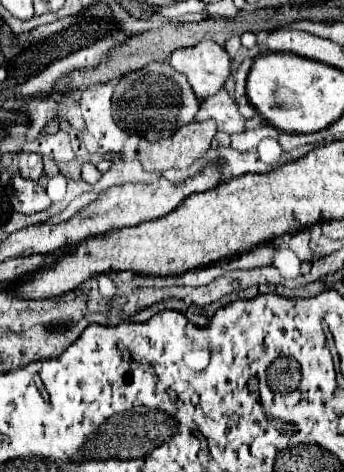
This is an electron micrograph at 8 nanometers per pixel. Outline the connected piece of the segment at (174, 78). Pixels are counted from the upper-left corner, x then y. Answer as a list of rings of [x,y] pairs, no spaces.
[[[150,62],[142,70],[130,72],[120,78],[112,96],[112,112],[116,124],[128,132],[138,134],[150,142],[166,138],[166,132],[172,134],[180,126],[194,120],[200,100],[190,90],[186,76],[176,72],[168,62]]]

